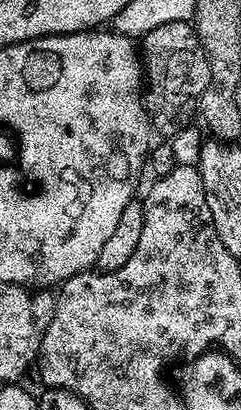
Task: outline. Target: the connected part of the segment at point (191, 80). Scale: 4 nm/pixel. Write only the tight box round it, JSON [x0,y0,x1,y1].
[141,22,212,138]

